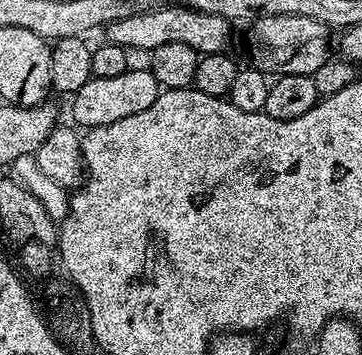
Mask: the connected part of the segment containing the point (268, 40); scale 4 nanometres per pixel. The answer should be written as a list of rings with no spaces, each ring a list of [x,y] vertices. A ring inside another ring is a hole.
[[[268,16],[255,18],[249,23],[250,35],[246,46],[250,49],[253,69],[264,71],[267,76],[295,74],[296,76],[317,75],[317,70],[326,66],[332,50],[332,31],[330,27],[312,20],[308,16]]]

